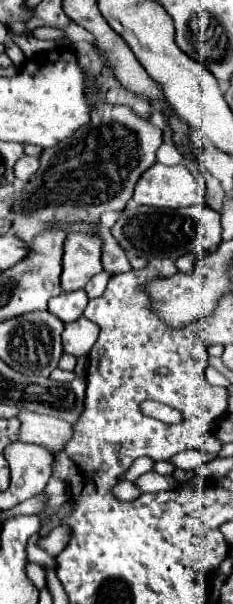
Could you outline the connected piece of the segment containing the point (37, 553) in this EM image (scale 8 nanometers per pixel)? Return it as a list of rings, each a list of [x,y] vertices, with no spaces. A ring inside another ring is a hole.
[[[35,534],[31,536],[27,542],[26,552],[28,561],[56,569],[55,557],[48,555],[45,551],[38,547],[38,538],[39,534]]]

